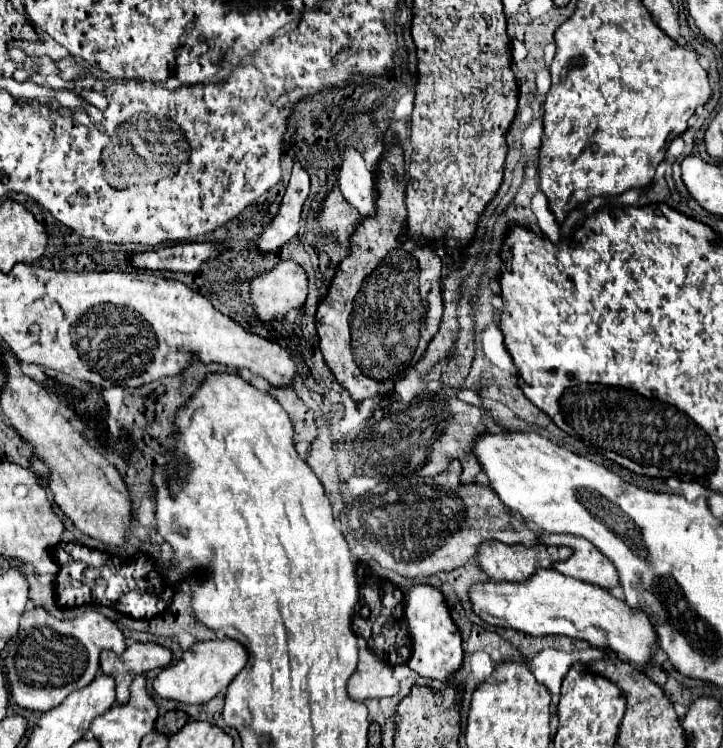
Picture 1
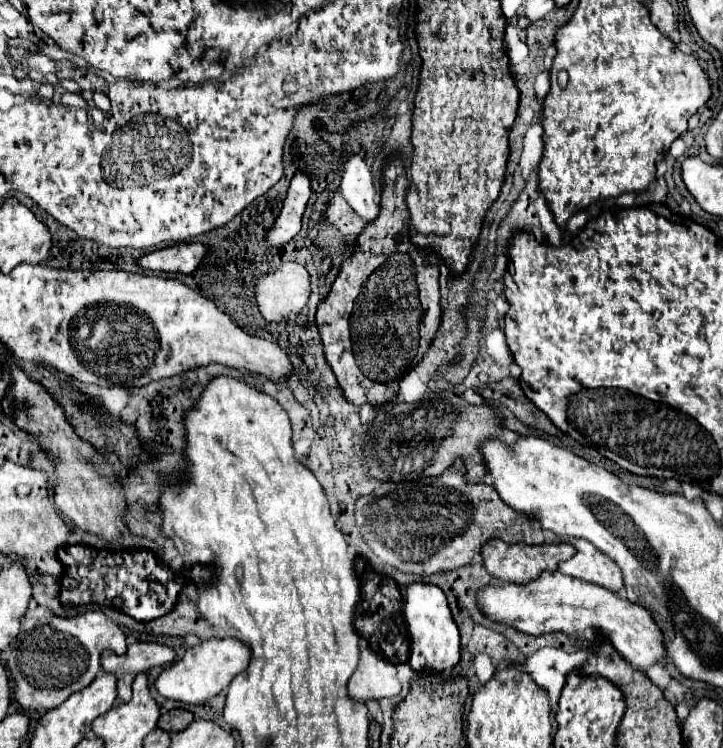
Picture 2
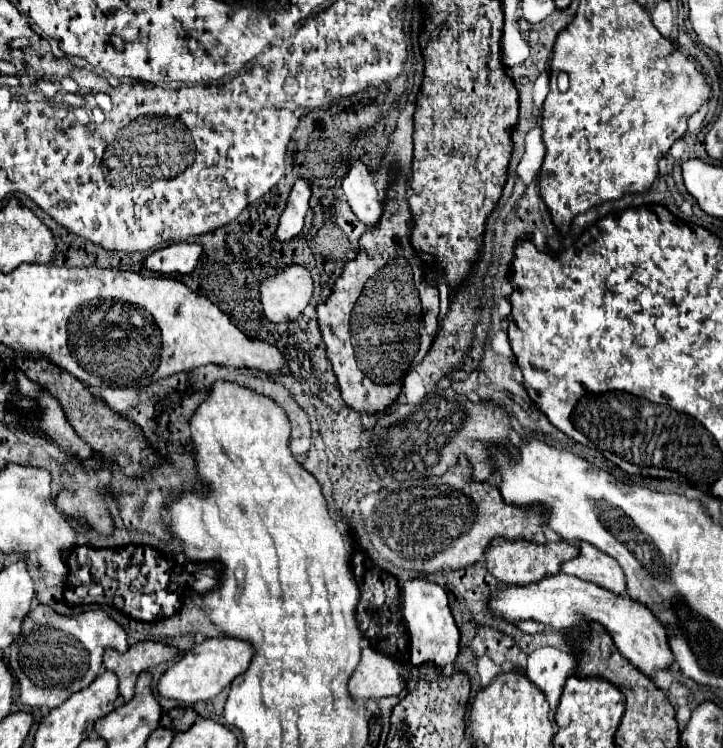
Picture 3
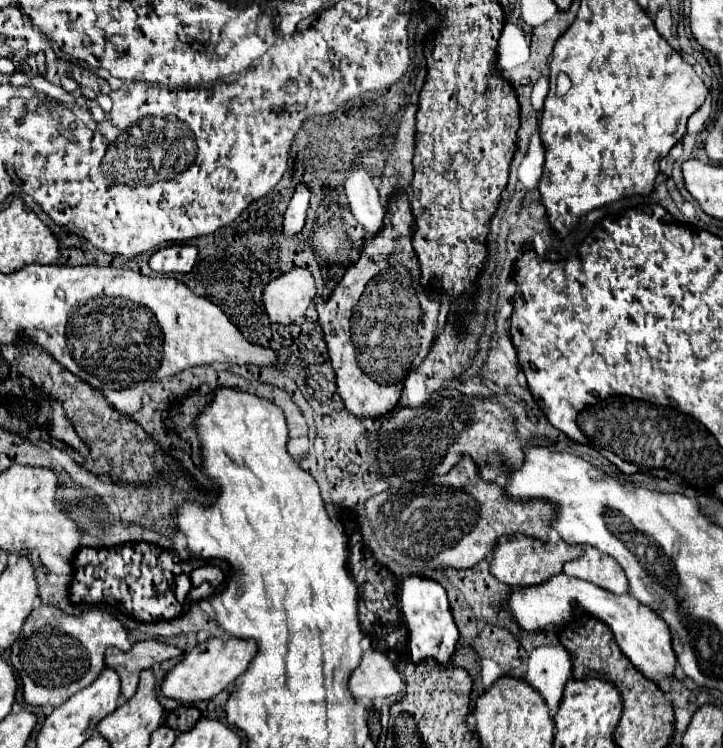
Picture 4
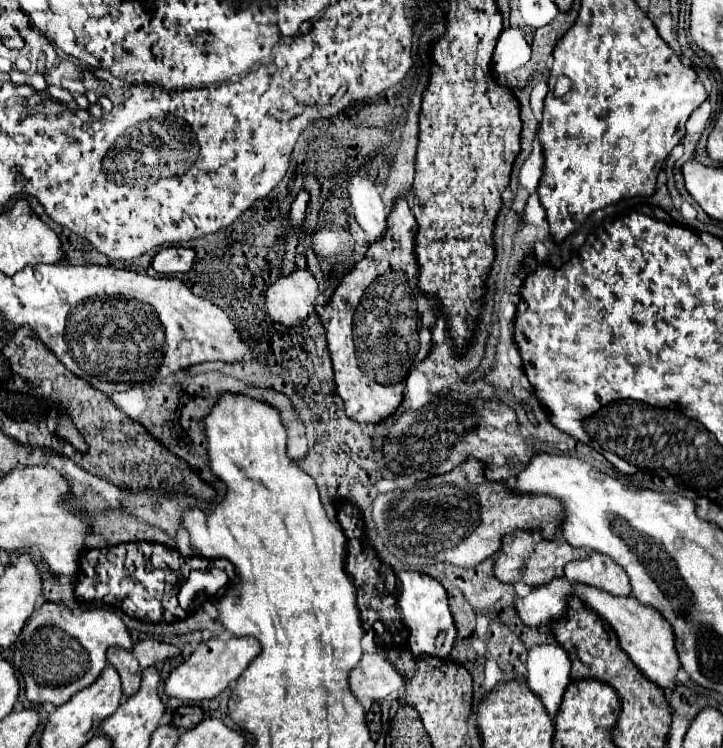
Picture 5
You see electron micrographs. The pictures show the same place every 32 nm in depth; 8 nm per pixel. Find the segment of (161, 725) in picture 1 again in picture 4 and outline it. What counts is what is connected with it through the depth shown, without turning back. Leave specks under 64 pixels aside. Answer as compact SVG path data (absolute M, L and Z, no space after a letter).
M180 706L176 710L172 710L168 714L168 720L166 724L178 732L184 732L184 730L190 730L198 720L202 718L202 712L194 706Z

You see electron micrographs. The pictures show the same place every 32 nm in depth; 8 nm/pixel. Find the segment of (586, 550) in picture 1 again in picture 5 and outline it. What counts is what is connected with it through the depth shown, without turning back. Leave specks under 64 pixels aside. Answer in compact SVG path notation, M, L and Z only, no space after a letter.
M592 552L586 560L568 564L566 578L572 584L594 586L612 596L630 596L632 594L628 574L616 562L612 562L612 558L598 554L598 552Z

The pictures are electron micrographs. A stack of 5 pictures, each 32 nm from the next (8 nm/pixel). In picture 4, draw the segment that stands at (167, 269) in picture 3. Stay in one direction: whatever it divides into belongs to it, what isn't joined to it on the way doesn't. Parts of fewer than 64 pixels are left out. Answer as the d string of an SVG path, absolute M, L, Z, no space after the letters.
M168 246L150 258L150 268L160 274L186 274L192 270L196 256L198 248L194 246Z

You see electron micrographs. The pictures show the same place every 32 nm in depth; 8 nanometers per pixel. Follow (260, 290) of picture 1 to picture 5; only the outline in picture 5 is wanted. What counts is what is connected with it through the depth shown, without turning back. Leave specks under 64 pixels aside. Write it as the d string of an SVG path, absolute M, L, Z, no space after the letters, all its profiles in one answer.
M296 270L290 276L278 278L266 294L266 306L272 320L294 326L308 318L318 298L318 282L308 270Z

